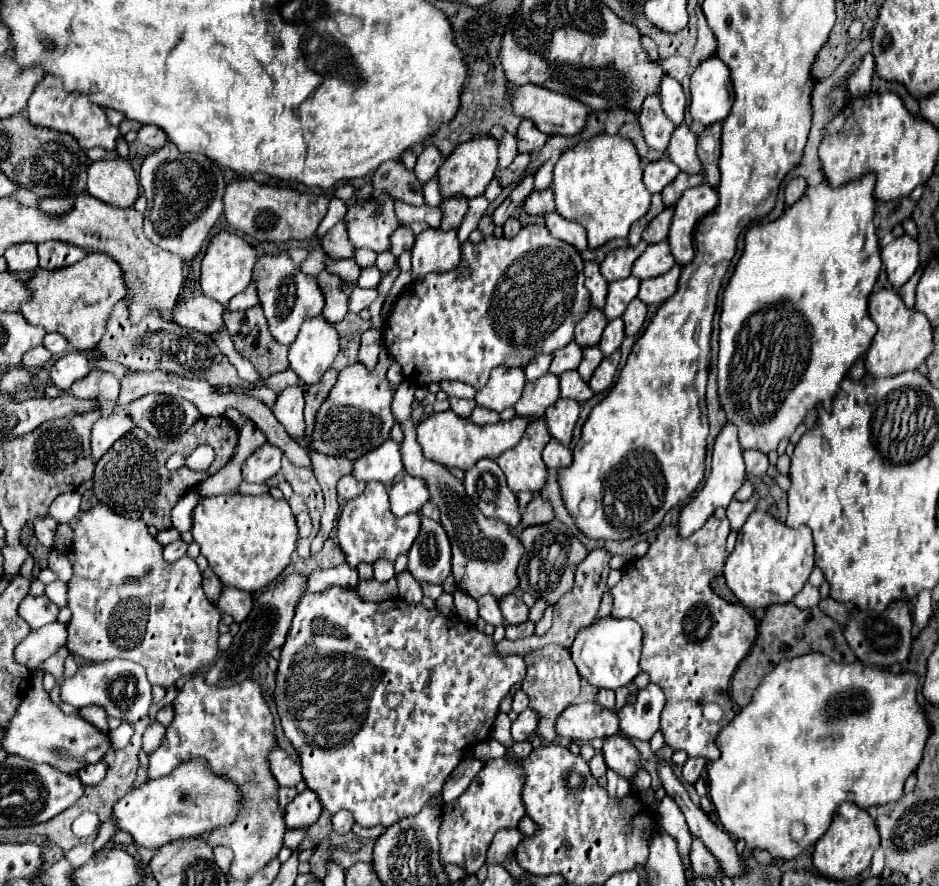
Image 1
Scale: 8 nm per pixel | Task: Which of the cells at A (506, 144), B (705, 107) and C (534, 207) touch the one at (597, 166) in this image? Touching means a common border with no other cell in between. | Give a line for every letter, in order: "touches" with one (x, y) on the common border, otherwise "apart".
A: apart
B: apart
C: touches (554, 198)

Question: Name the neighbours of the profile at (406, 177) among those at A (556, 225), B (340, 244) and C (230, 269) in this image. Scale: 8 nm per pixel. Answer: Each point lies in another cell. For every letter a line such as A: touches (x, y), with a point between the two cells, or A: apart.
A: apart
B: apart
C: apart

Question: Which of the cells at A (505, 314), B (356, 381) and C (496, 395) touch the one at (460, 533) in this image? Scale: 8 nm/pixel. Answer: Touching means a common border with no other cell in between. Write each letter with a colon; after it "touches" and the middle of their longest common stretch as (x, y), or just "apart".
A: touches (409, 383)
B: touches (391, 406)
C: apart

